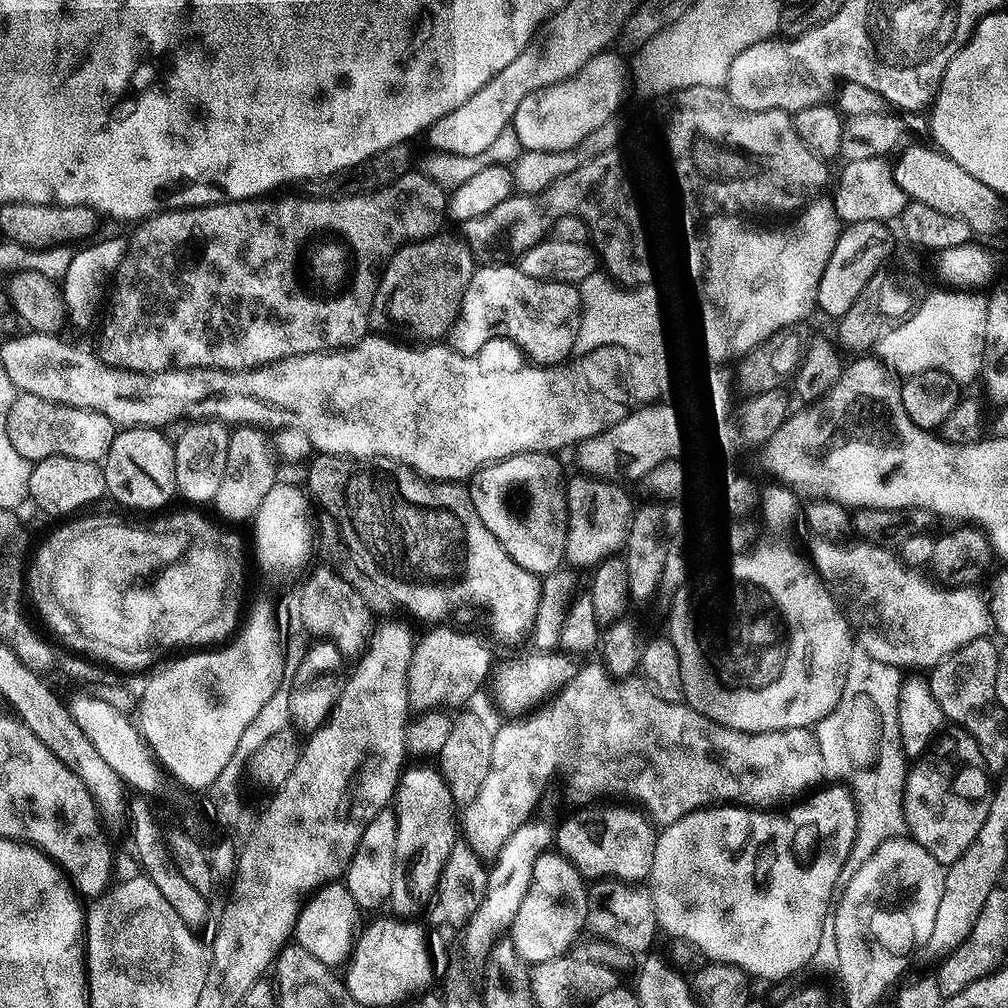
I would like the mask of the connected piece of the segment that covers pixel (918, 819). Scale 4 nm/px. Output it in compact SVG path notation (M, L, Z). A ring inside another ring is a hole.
M952 752L945 760L936 760L929 768L916 768L913 767L908 774L908 781L904 784L904 810L905 810L905 822L907 824L907 831L911 834L911 837L917 841L923 848L930 853L930 855L938 861L938 863L945 866L952 865L956 860L963 857L966 854L966 850L970 849L972 843L976 842L978 838L978 832L982 828L982 824L986 819L988 812L988 805L986 801L990 796L990 784L988 786L988 779L990 779L989 773L986 771L983 763L975 755L972 756L959 756L958 753Z

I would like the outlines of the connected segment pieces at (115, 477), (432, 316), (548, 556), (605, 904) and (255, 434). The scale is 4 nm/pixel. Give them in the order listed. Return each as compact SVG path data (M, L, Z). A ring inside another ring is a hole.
M139 426L117 431L114 442L102 461L109 497L113 496L118 503L125 504L128 508L160 508L163 506L164 500L156 488L164 484L164 476L160 471L167 464L169 467L169 457L173 455L174 444L162 433L160 428Z
M433 234L403 243L387 257L369 310L369 325L373 329L384 334L405 332L408 336L421 336L424 342L439 341L452 331L464 291L478 264L459 235L444 235Z
M520 452L501 460L501 466L495 467L491 462L484 465L484 476L473 472L467 485L468 497L472 499L472 511L494 534L499 544L507 544L508 557L518 566L527 565L527 571L537 578L543 578L565 563L564 547L568 529L568 501L564 499L566 475L560 469L557 457L551 452Z
M600 878L596 885L588 888L588 923L587 927L595 937L614 942L622 950L633 954L644 954L656 940L658 925L656 911L652 905L651 895L643 887L627 880ZM648 948L648 949L647 949ZM640 952L640 953L639 953Z
M238 426L227 435L224 449L224 472L216 481L214 507L224 520L251 521L258 506L262 506L262 498L266 498L266 494L270 494L270 490L278 482L278 457L274 451L273 441L265 429L257 426Z

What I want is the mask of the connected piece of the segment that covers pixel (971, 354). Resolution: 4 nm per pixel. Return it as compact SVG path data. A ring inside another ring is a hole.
M945 288L938 292L929 291L923 302L910 314L907 321L896 329L888 331L877 341L876 354L880 362L895 375L902 374L907 378L914 373L924 373L926 370L942 370L948 373L957 384L967 386L978 380L985 365L988 338L986 336L986 306L987 299L976 290L962 288Z

